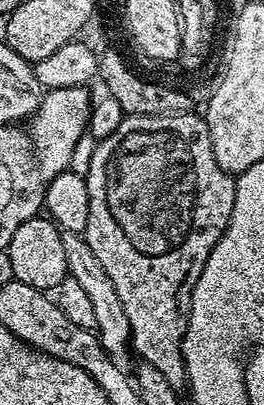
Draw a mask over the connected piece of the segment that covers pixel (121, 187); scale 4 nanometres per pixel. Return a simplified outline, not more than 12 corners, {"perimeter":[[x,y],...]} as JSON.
{"perimeter":[[196,114],[91,147],[83,237],[131,349],[180,388],[234,212]]}

